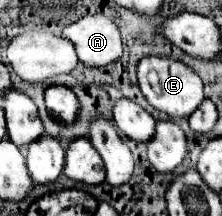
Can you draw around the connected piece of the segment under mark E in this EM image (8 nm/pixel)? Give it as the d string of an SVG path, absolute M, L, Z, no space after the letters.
M147 56L139 60L137 66L137 78L139 78L139 88L147 102L159 110L165 112L167 116L183 116L187 118L205 98L203 94L203 82L201 78L183 62L163 58L163 56Z

